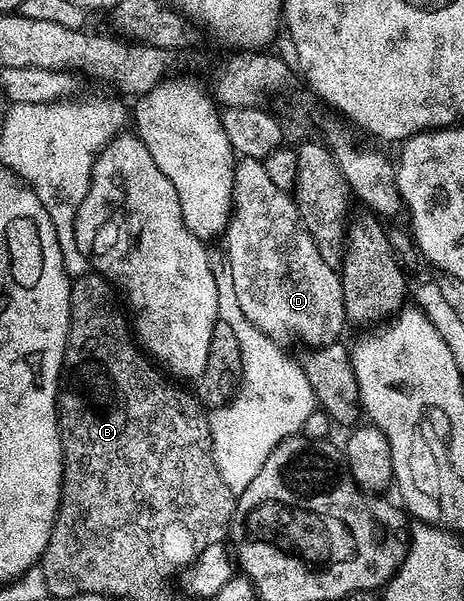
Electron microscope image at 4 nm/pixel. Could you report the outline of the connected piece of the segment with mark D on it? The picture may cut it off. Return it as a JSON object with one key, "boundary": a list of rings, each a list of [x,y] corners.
{"boundary":[[[259,158],[237,161],[227,238],[226,257],[234,276],[234,293],[250,324],[275,342],[305,342],[308,348],[328,346],[341,337],[346,319],[337,267],[322,260],[300,221],[293,195],[271,182]]]}

